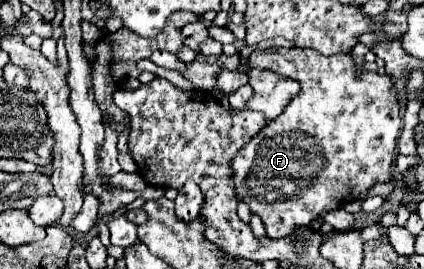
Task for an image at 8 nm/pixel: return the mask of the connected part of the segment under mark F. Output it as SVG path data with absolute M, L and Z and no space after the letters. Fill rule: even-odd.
M267 48L251 54L251 66L275 70L281 76L295 78L301 84L299 94L285 110L269 120L231 160L235 194L253 214L259 214L269 238L285 238L297 228L309 226L329 210L341 208L375 184L393 180L393 160L397 158L397 142L401 134L401 114L395 86L389 76L355 68L349 54L321 56L303 48Z

